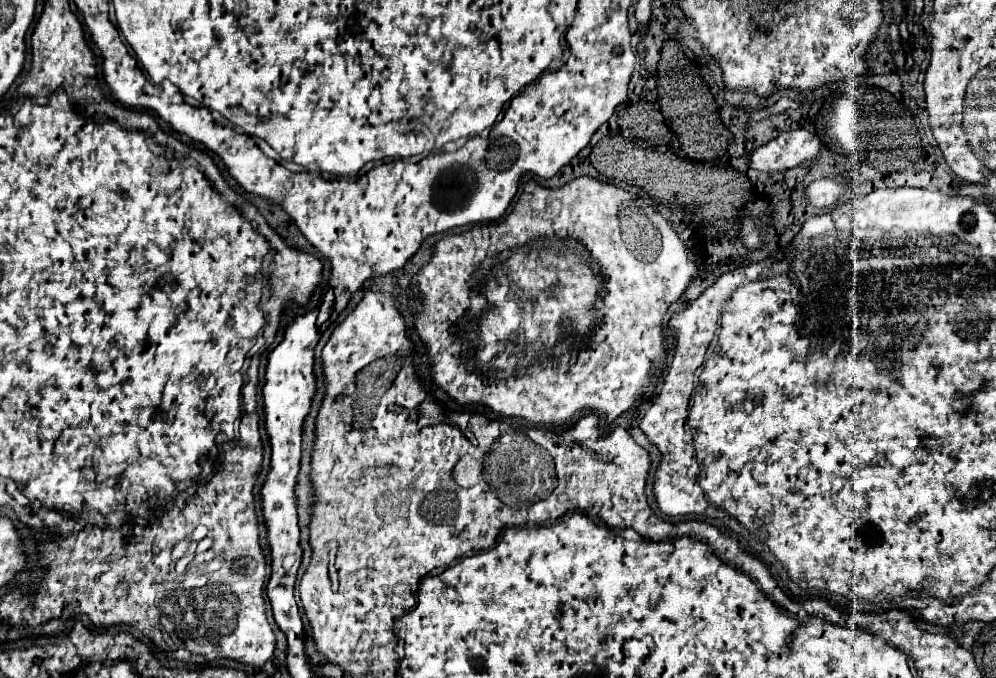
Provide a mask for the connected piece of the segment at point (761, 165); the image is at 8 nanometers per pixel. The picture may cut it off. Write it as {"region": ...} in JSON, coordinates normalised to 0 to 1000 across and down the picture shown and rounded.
{"region":[[[802,189],[782,198],[772,212],[760,218],[754,230],[754,248],[764,254],[777,254],[797,248],[806,236],[818,235],[825,211],[814,195]]]}

